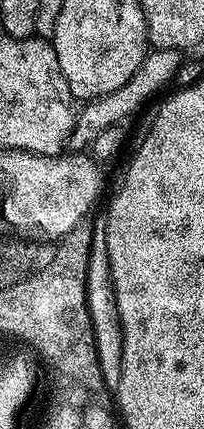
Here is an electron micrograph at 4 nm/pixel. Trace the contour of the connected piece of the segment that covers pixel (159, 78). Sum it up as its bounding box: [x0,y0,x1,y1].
[69,48,183,150]

